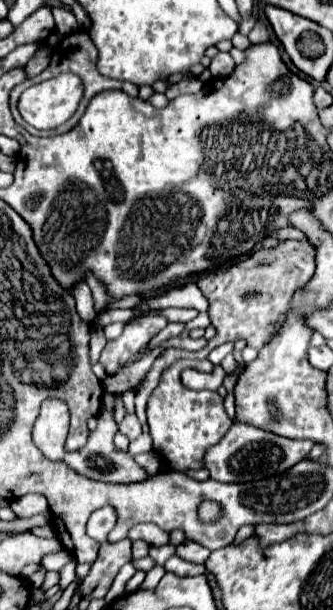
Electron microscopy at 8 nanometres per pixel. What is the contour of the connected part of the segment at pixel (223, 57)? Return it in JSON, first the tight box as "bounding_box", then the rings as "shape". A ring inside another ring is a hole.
{"bounding_box":[209,52,235,79],"shape":[[[218,52],[212,58],[209,70],[214,79],[220,79],[229,76],[234,70],[235,62],[229,52]]]}

